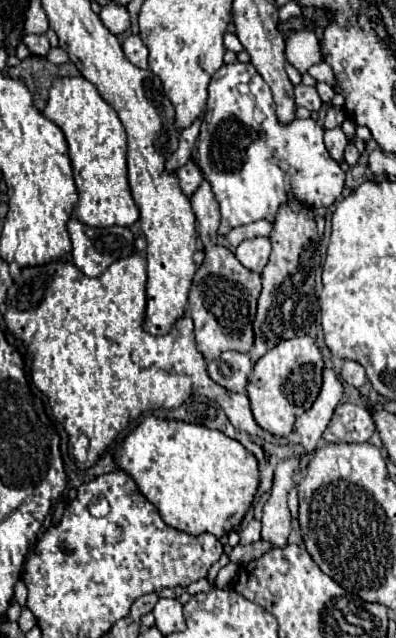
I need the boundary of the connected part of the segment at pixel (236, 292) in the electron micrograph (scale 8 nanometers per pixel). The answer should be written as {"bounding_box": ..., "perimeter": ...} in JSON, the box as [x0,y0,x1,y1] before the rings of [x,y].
{"bounding_box":[189,180,261,362],"perimeter":[[[205,180],[191,198],[193,212],[199,220],[199,236],[205,244],[205,260],[197,268],[193,286],[189,290],[189,310],[195,324],[197,350],[207,362],[215,360],[225,350],[249,352],[253,346],[253,320],[257,310],[257,298],[261,294],[261,274],[247,270],[235,258],[235,254],[217,242],[219,228],[219,204]]]}

